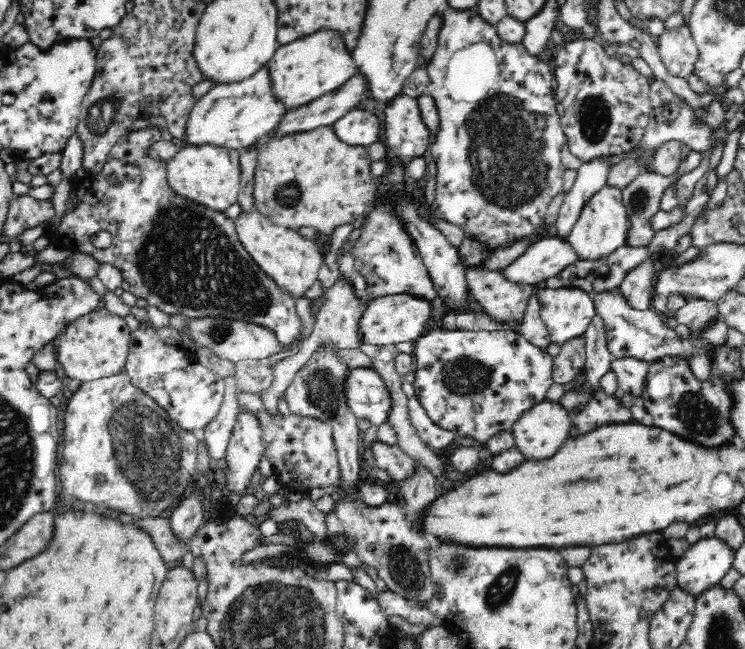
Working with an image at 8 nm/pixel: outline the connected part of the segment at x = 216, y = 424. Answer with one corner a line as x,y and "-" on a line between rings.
234,377
224,378
223,404
215,419
204,430
205,446
208,449
208,456
213,460
222,461
231,437
231,430
235,427
239,414
237,389

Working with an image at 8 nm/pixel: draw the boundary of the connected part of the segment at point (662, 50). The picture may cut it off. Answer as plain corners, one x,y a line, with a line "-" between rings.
687,25
667,28
655,40
658,55
672,76
687,78
692,74
699,51

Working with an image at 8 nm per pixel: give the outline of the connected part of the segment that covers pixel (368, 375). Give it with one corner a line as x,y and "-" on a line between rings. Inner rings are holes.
358,367
347,380
348,405
359,419
368,419
372,425
388,423
394,408
392,393
386,381
371,367

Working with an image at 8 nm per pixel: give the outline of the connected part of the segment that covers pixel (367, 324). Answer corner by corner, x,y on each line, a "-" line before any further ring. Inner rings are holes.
402,293
371,299
357,322
357,332
366,339
366,343
378,345
396,345
399,342
415,342
426,334
426,322
432,314
432,301
412,293

